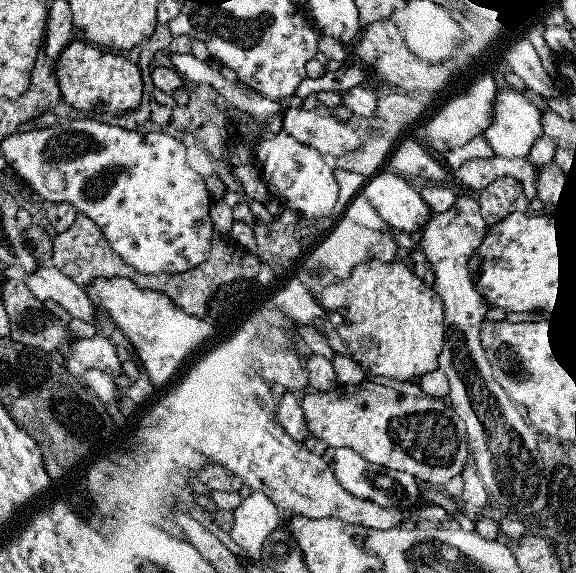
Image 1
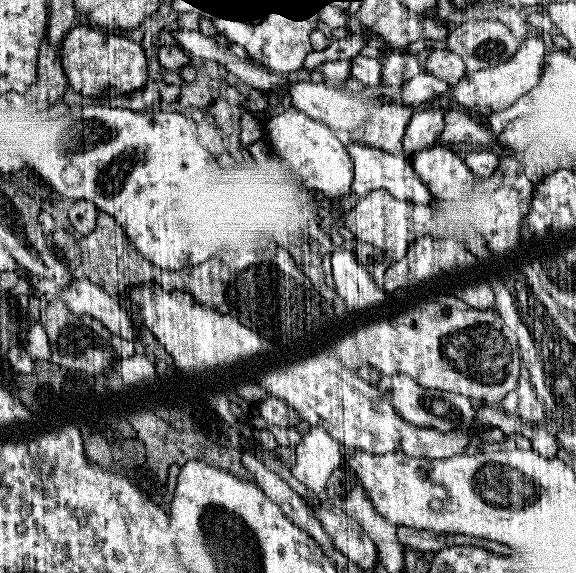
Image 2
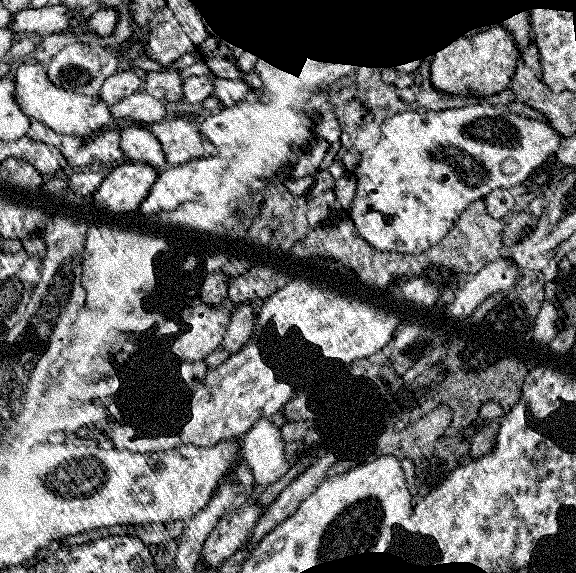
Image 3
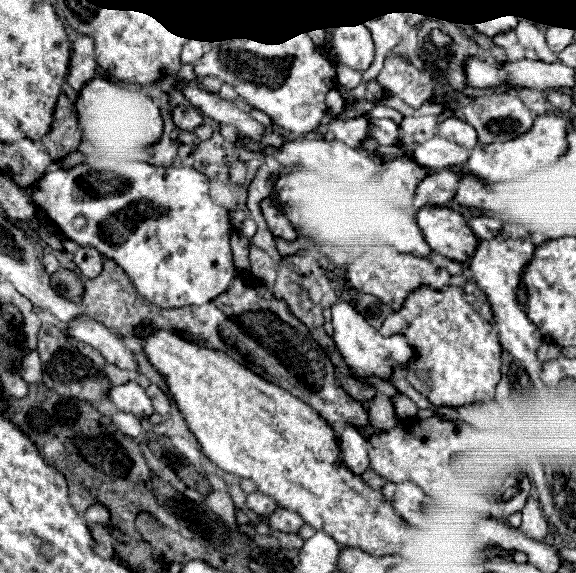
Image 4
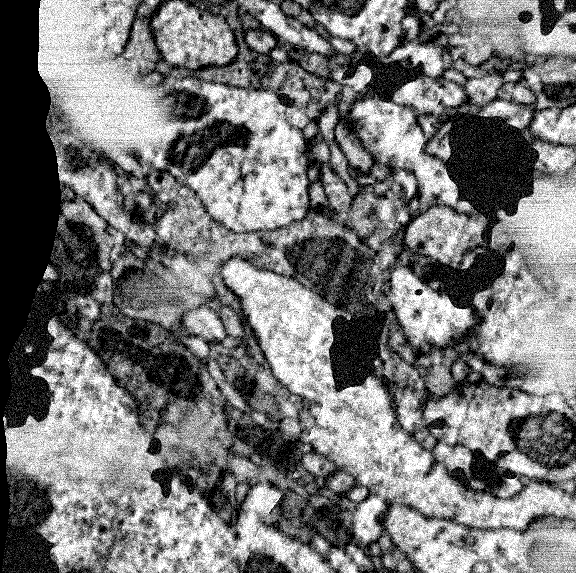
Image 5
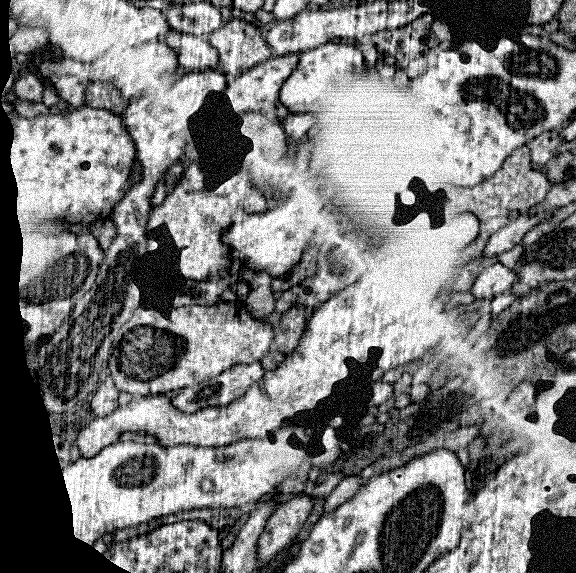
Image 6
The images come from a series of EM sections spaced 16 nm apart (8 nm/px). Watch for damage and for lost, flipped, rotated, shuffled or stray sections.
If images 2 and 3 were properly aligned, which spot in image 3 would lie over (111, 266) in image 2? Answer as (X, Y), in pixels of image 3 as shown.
(473, 245)

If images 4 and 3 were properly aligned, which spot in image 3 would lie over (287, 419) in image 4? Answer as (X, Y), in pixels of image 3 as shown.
(309, 298)

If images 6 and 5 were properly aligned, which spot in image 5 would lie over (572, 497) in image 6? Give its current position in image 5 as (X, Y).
(132, 524)

